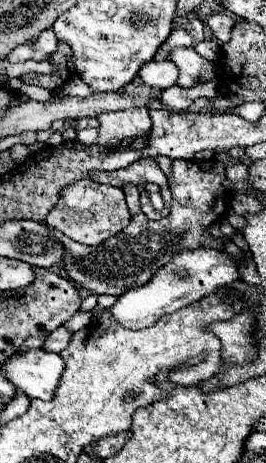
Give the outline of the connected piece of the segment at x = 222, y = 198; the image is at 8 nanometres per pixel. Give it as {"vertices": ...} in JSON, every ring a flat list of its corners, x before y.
{"vertices":[[176,159,172,163,172,173,168,175,168,189,172,193,170,213,168,213,168,217,164,217,160,221,148,223,148,217,144,217,144,213,140,211,140,201,138,201,140,189,136,185,124,185,122,189,124,189,124,195,128,201,128,209,134,217,124,231,106,239,104,245,100,245,100,247,80,245,76,241,72,241,70,237,66,237,64,233,56,231,54,227,48,227,48,231,54,233,56,239,60,239,60,243,64,247,62,265,64,265,68,277,74,283,78,283,80,287,84,287,96,295,106,293,106,295,120,297,128,289,148,283,150,277,178,253,178,249,198,249,198,247,222,249,224,247,222,239,214,239,206,231,212,223,220,221,220,217,226,213,226,207,228,207,228,191,224,191,220,185,216,185,218,171,222,177,224,169,214,167,214,165,222,165,222,163,212,159,210,169,208,169,208,165,202,167,200,161]]}

